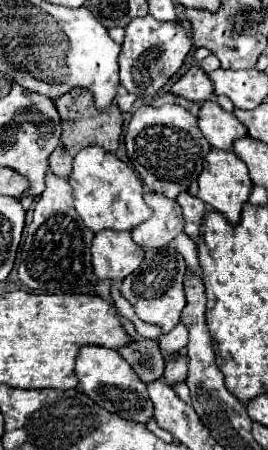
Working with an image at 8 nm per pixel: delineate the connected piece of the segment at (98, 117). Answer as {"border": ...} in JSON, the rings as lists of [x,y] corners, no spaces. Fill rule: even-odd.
{"border":[[[73,88],[73,90],[65,92],[63,98],[55,100],[55,108],[61,116],[63,132],[61,132],[61,142],[59,142],[57,150],[53,150],[53,154],[49,156],[49,168],[53,174],[67,178],[71,174],[71,162],[73,162],[75,154],[85,146],[101,146],[107,152],[117,150],[121,128],[123,128],[123,112],[119,110],[119,106],[115,102],[109,104],[105,110],[97,110],[95,102],[93,102],[93,94],[89,94],[89,90]]]}

